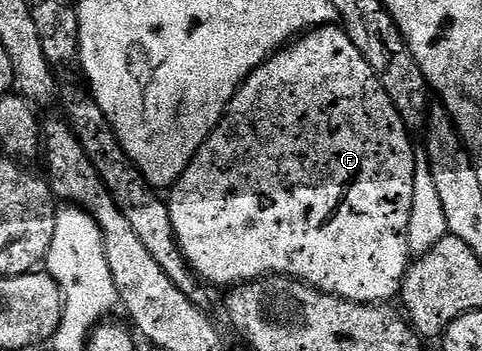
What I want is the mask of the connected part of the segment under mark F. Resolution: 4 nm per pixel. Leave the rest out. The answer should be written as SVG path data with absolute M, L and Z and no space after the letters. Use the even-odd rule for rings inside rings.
M335 23L308 29L249 74L242 87L235 92L235 98L227 105L227 114L223 116L219 126L208 135L207 142L196 151L189 167L170 190L173 231L187 262L195 268L204 282L215 287L238 287L248 281L258 281L264 275L282 275L287 279L314 285L322 293L344 297L346 301L387 303L398 298L409 268L407 228L409 215L413 212L413 179L417 152L416 146L411 146L410 136L412 134L407 124L401 119L397 107L393 107L379 76L373 71L357 43L349 37L347 30Z

